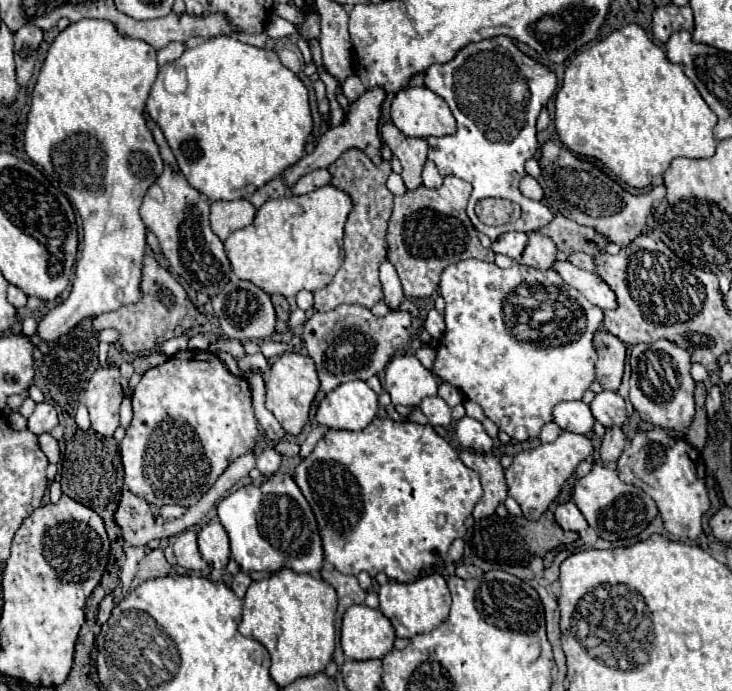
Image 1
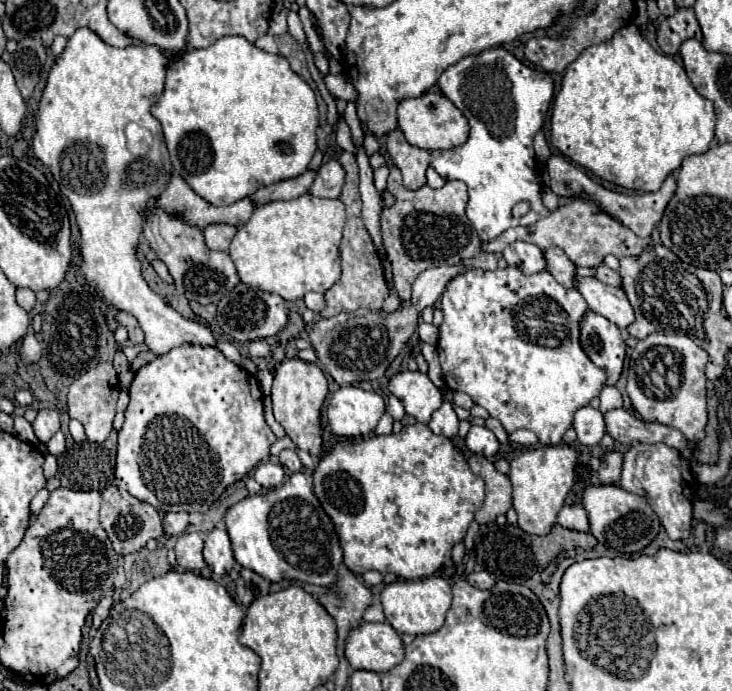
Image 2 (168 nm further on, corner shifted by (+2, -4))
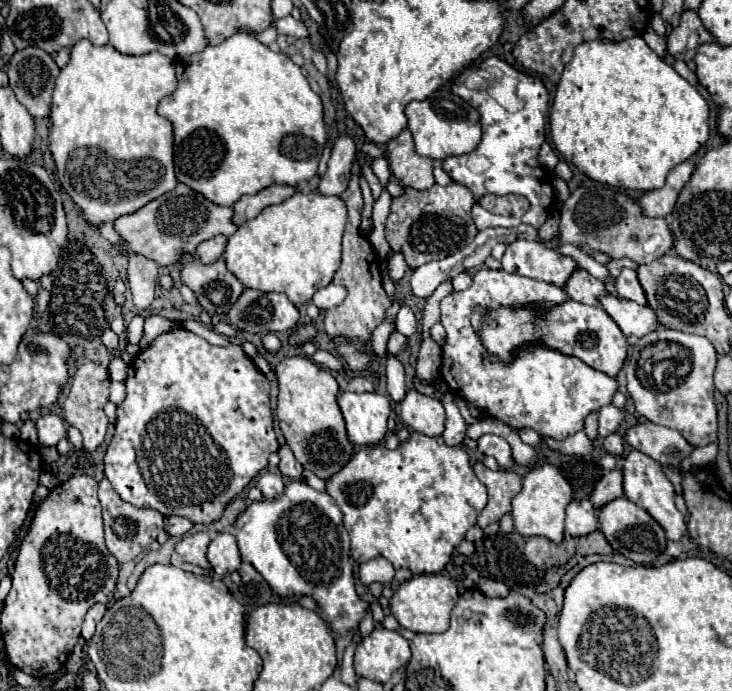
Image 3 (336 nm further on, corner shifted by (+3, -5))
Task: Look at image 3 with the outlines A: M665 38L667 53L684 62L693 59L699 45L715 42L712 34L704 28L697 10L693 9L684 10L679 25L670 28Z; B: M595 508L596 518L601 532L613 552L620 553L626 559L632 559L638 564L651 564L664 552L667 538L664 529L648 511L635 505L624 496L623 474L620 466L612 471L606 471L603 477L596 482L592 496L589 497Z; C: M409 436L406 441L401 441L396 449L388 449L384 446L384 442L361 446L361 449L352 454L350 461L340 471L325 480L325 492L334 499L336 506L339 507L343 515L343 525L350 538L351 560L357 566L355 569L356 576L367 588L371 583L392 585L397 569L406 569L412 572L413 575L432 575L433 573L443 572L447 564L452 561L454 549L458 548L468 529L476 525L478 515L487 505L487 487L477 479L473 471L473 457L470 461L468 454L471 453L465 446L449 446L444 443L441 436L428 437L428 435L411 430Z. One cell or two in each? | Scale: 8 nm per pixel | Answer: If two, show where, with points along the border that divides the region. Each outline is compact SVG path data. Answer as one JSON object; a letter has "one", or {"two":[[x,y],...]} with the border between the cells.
{"A":"one","B":{"two":[[623,496],[613,498],[595,508]]},"C":{"two":[[356,565],[376,556],[383,556],[393,566],[394,570]]}}

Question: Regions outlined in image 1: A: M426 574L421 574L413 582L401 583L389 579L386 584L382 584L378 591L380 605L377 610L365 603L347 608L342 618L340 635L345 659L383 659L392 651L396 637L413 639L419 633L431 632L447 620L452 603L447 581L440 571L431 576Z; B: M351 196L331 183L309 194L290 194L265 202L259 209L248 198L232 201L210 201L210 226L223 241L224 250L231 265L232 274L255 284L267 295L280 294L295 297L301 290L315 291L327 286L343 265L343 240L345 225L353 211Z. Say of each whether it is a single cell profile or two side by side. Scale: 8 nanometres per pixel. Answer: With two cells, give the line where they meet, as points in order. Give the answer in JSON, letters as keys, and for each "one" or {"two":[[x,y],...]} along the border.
{"A":{"two":[[378,608],[392,625],[396,636]]},"B":{"two":[[257,209],[250,224],[235,229],[224,241]]}}

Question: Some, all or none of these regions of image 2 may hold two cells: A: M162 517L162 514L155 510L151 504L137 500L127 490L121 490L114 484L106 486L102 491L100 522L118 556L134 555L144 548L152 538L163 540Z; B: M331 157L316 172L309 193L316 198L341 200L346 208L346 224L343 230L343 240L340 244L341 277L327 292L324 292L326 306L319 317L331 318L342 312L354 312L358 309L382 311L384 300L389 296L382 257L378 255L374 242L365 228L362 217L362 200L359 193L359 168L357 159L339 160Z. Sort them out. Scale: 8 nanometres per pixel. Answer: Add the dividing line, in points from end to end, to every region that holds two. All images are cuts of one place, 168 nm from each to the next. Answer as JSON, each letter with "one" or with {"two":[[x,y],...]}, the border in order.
{"A":"one","B":{"two":[[338,161],[345,172],[339,198]]}}

